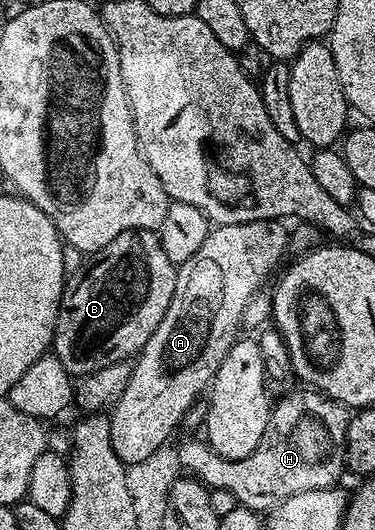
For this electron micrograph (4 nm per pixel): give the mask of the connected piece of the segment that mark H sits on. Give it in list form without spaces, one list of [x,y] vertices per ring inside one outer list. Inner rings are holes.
[[[302,388],[286,394],[273,403],[268,428],[264,428],[264,436],[260,436],[260,444],[256,444],[256,452],[252,452],[244,460],[228,460],[220,456],[210,447],[209,442],[186,442],[177,447],[179,464],[189,477],[198,479],[210,490],[224,490],[236,496],[239,506],[247,506],[255,512],[266,512],[278,505],[283,498],[296,492],[308,492],[316,488],[328,488],[337,483],[337,478],[344,474],[346,464],[346,433],[350,427],[347,407],[341,402],[333,402],[324,392],[314,388]]]

